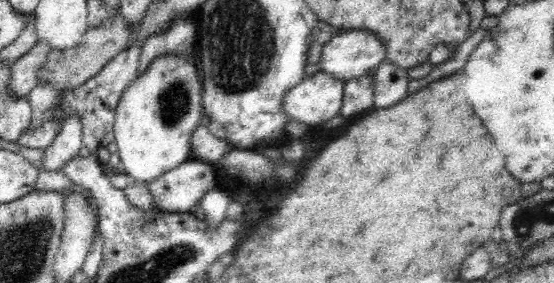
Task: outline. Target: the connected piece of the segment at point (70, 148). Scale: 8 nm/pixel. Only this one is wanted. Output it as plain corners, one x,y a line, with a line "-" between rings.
69,116
63,121
60,135
46,149
43,167
48,172
61,172
65,164
74,156
79,155
83,145
83,124
78,116

